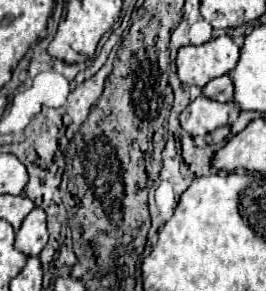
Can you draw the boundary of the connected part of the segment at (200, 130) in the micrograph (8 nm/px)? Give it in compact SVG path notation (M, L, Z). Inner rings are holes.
M198 96L194 102L190 102L182 114L180 114L180 126L192 136L206 136L214 132L220 126L228 124L228 114L234 108L234 102L216 102L206 100L204 96Z

